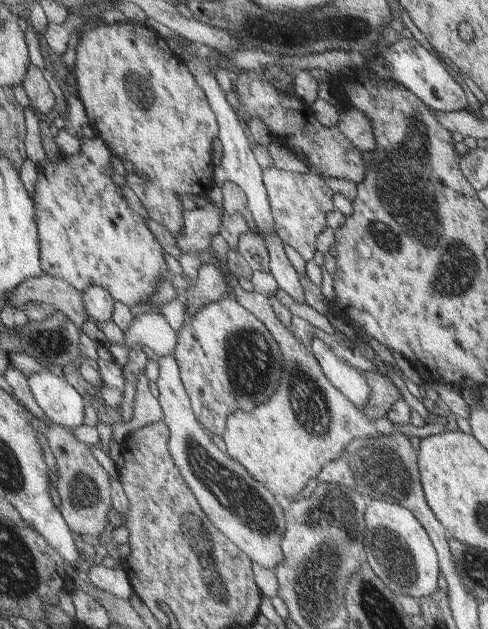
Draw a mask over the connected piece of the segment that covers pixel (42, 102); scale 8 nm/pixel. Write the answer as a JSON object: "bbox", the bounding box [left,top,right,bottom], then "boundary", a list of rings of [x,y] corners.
{"bbox":[23,65,57,117],"boundary":[[[31,65],[23,87],[31,101],[30,105],[37,115],[43,117],[53,114],[57,99],[55,99],[55,93],[53,93],[49,81],[45,79],[43,68]]]}

